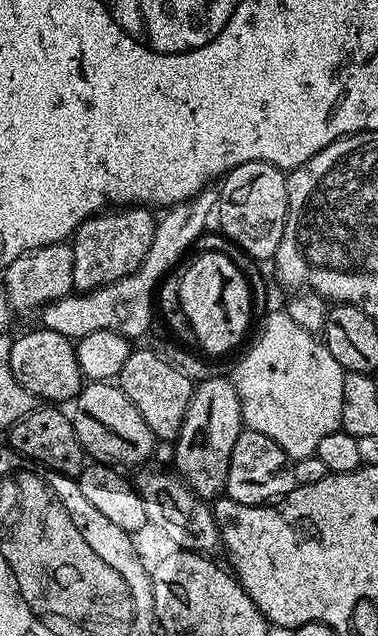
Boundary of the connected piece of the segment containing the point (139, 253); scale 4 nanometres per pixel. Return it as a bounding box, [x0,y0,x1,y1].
[71,206,157,293]

